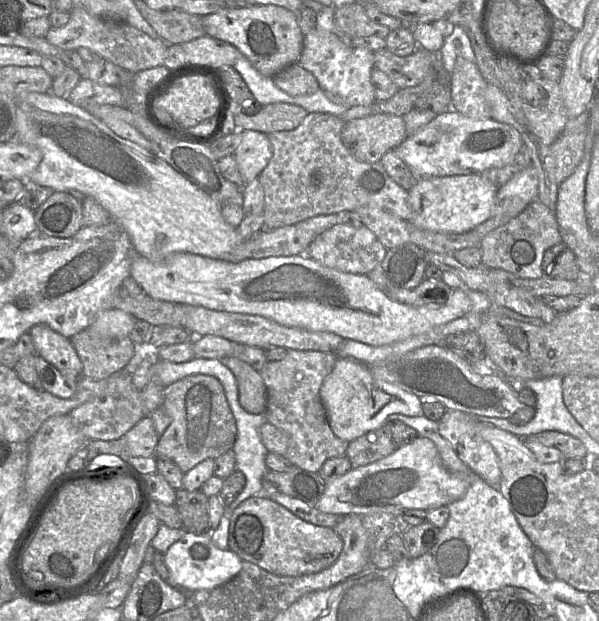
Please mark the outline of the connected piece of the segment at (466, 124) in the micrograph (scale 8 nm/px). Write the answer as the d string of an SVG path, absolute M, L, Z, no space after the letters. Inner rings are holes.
M454 110L436 115L428 124L409 135L397 147L395 153L406 163L417 178L443 177L484 173L492 168L511 164L523 146L521 134L511 125L493 118L472 119Z

